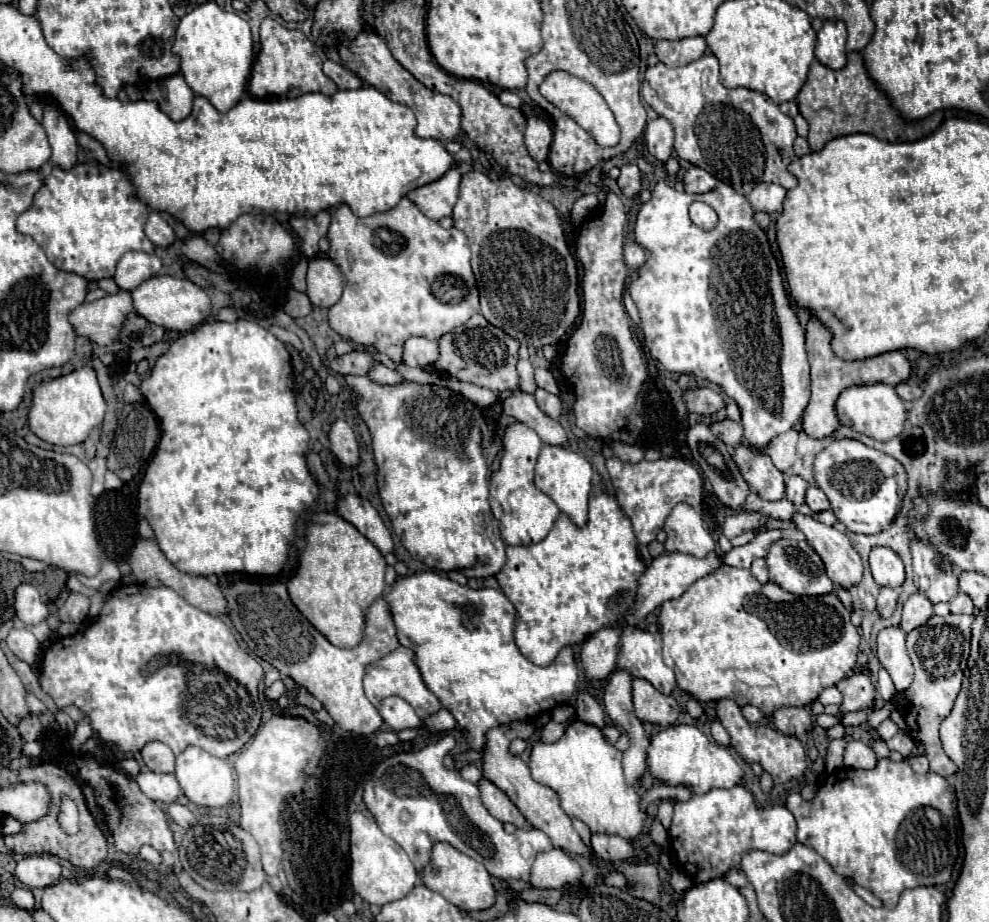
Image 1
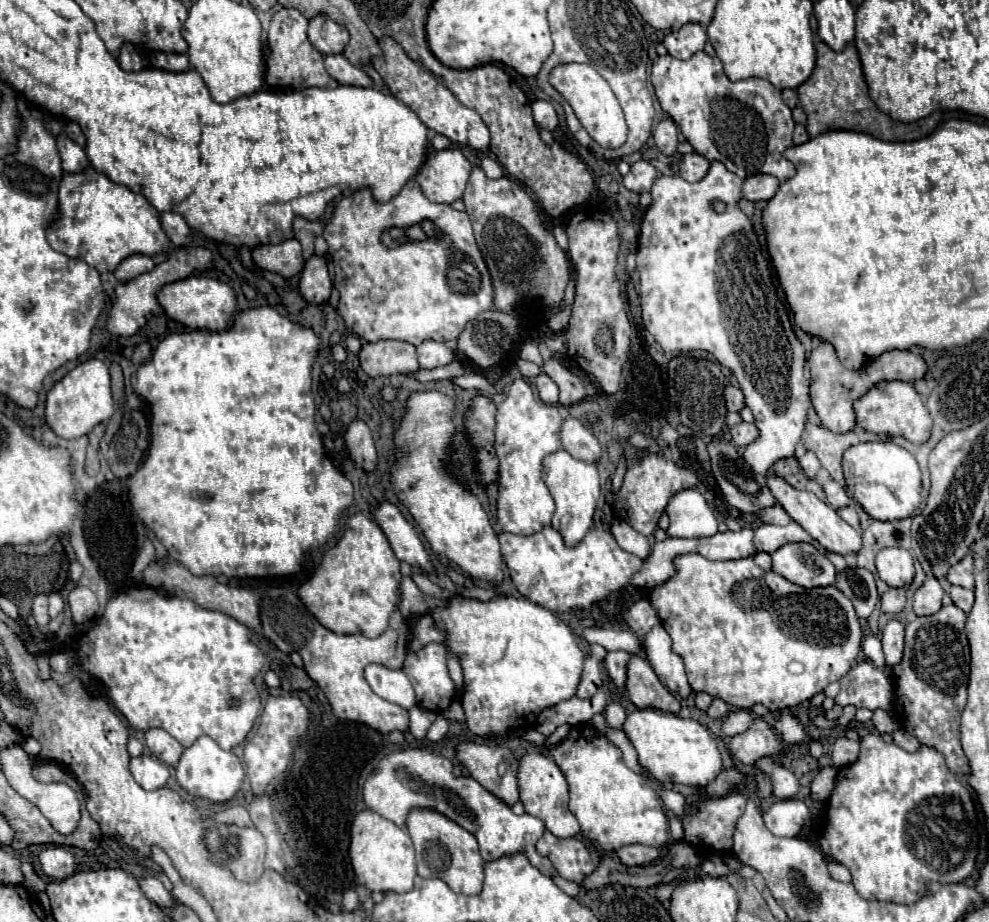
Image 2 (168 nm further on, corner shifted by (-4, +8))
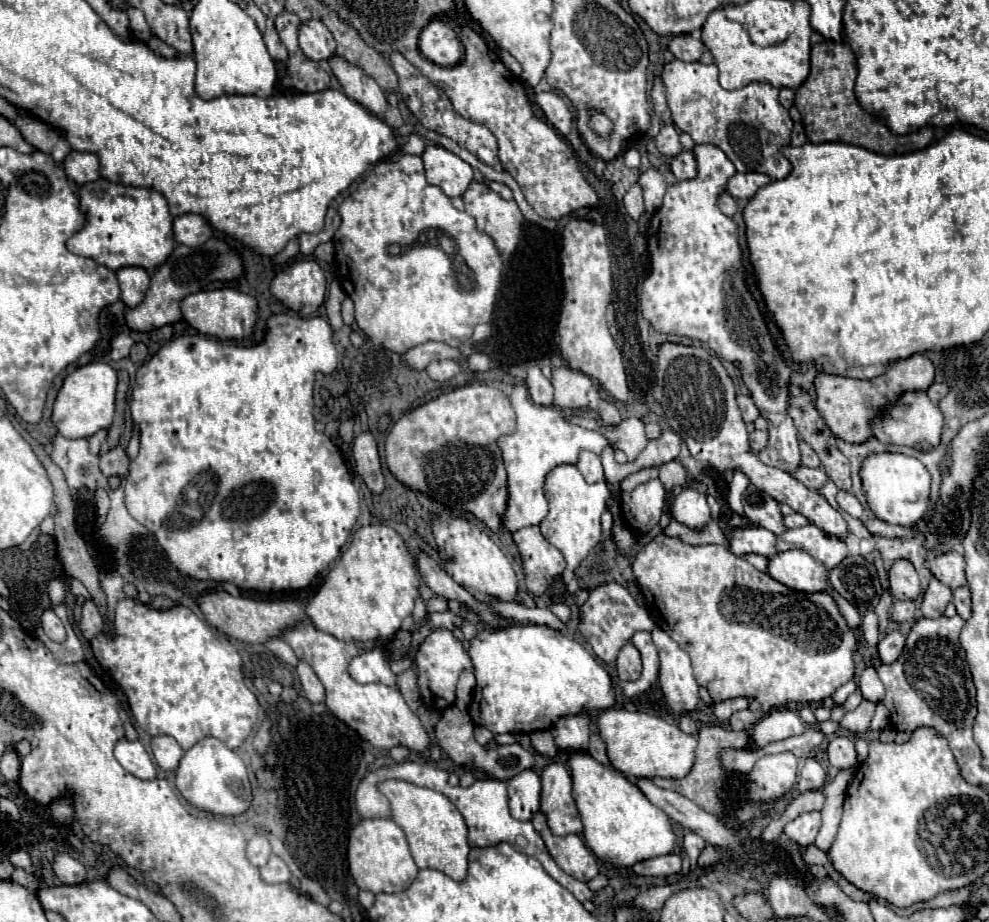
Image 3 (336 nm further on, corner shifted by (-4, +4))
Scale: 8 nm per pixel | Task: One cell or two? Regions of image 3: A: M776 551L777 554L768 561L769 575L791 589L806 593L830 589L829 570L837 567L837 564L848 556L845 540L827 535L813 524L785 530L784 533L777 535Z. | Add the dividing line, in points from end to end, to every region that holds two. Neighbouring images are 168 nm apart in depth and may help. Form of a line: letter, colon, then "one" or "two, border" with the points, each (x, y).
A: two, border (778, 552), (789, 548), (802, 548), (828, 570)

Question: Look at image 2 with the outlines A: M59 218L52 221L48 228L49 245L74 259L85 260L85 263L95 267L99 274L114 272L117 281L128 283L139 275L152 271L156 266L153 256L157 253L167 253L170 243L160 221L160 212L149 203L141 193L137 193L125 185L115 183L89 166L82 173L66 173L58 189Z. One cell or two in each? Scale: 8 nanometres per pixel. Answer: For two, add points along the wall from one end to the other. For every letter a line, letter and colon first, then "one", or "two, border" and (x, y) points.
A: two, border (152, 257), (144, 254), (131, 254), (114, 269), (114, 272)

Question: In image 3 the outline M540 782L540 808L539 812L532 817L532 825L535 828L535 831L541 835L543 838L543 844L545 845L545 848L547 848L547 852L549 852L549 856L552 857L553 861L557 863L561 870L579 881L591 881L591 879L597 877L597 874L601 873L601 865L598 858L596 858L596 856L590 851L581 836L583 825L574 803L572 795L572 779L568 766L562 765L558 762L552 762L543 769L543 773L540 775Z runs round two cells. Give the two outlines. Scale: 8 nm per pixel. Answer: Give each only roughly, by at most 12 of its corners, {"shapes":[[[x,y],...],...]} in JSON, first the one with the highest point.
{"shapes":[[[568,766],[543,769],[539,812],[553,835],[581,835]],[[532,817],[549,856],[567,875],[589,882],[601,873],[580,834],[553,835]]]}

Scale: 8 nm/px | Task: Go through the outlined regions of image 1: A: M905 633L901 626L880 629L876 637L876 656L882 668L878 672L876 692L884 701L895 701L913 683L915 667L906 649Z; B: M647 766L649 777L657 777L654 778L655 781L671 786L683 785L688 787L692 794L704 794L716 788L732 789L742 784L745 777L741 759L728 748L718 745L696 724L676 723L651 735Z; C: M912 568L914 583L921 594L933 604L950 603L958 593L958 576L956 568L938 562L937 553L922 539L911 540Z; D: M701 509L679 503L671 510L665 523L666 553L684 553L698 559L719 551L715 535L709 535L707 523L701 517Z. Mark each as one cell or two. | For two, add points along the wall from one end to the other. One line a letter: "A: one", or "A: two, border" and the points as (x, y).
A: two, border (882, 668), (890, 676), (894, 689), (898, 694)
B: one
C: one
D: one

